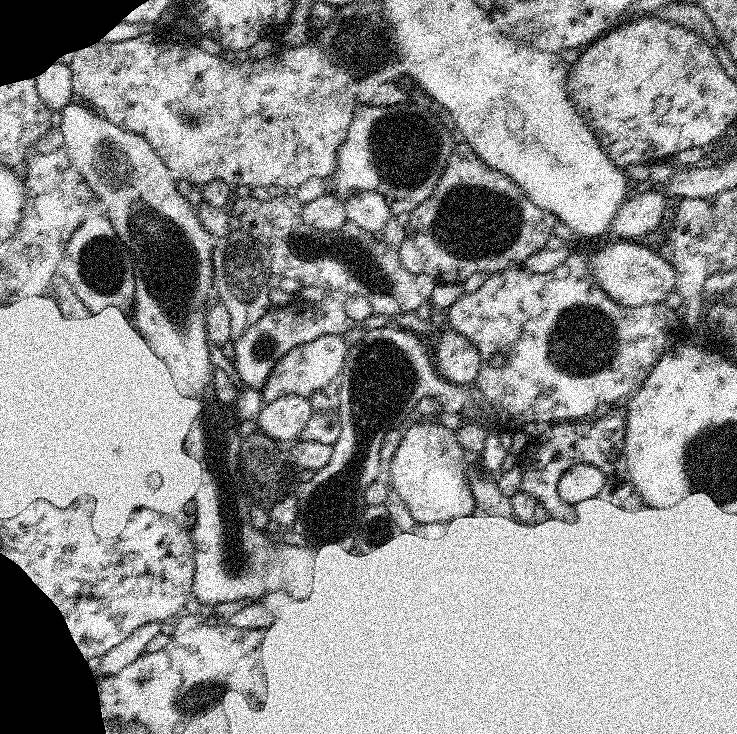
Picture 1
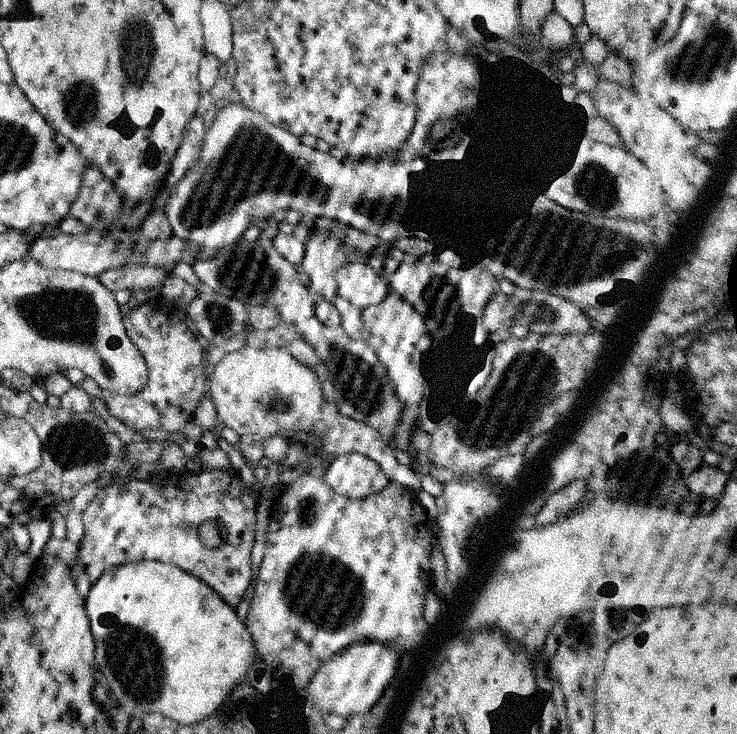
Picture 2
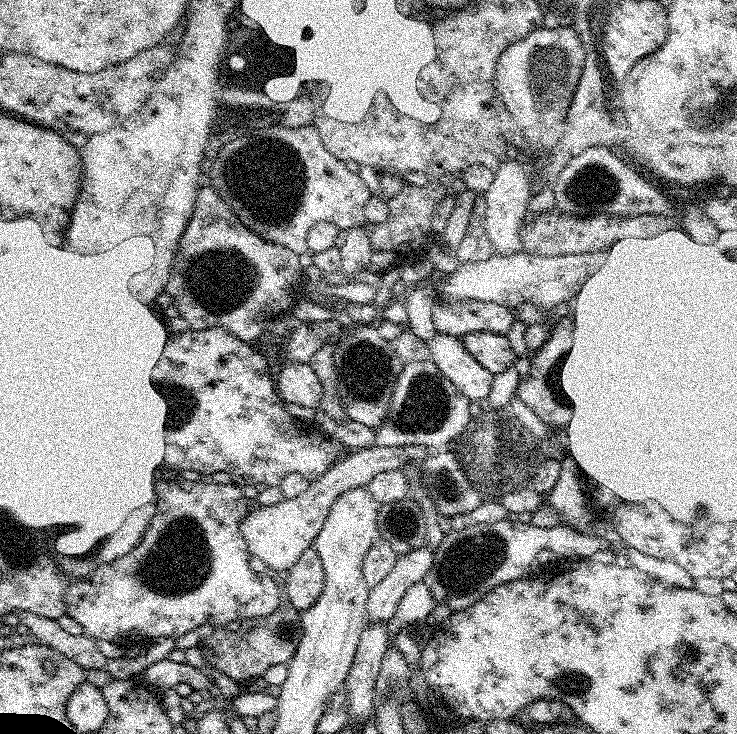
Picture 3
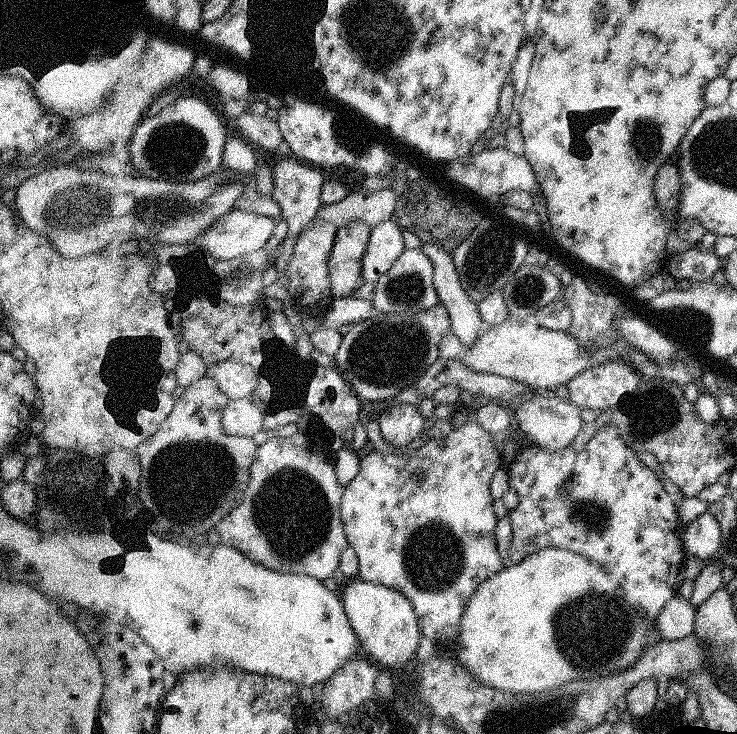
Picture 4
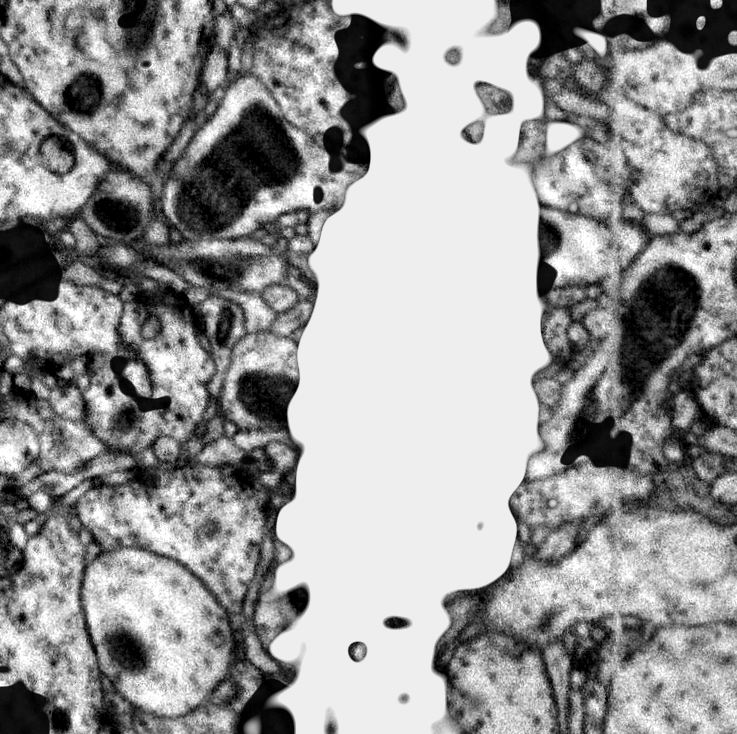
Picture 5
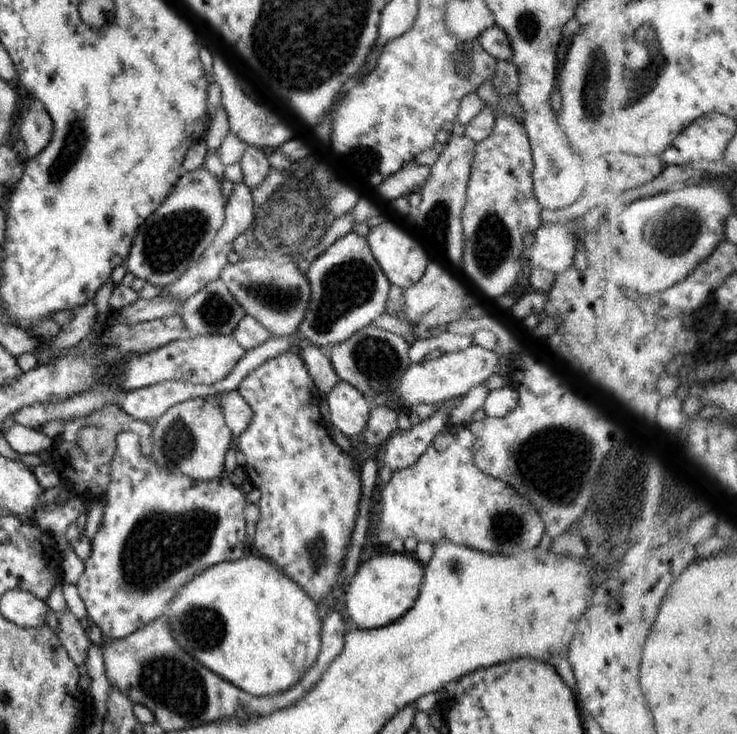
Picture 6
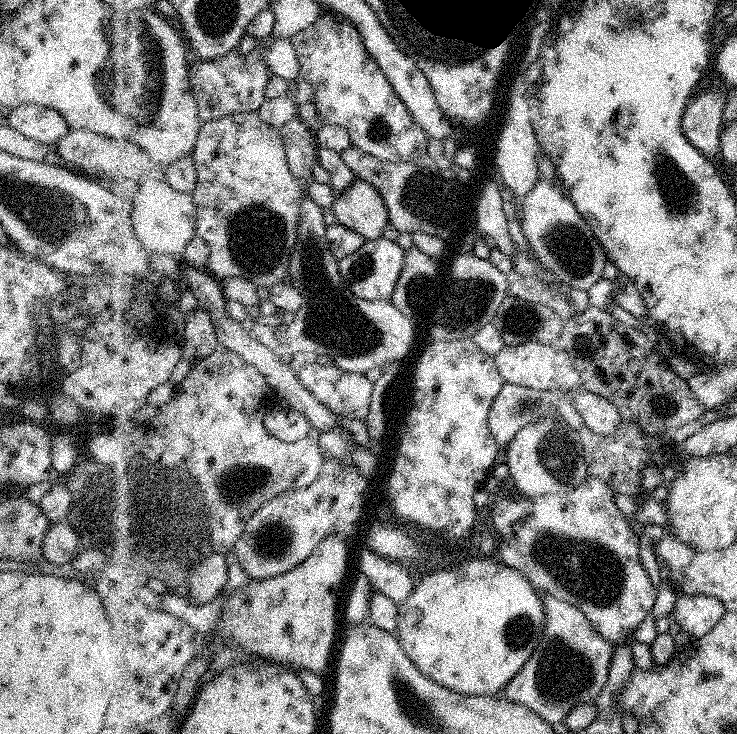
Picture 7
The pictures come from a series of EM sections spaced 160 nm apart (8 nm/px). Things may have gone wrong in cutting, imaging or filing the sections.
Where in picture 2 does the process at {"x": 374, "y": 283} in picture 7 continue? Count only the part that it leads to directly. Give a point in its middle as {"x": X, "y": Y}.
{"x": 358, "y": 284}

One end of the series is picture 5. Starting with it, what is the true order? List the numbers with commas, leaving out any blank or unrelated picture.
5, 2, 1, 4, 3, 6, 7

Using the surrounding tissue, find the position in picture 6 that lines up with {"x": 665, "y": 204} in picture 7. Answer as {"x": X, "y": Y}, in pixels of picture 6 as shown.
{"x": 60, "y": 200}

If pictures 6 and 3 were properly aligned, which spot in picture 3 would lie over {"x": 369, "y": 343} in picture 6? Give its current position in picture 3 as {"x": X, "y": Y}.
{"x": 376, "y": 380}

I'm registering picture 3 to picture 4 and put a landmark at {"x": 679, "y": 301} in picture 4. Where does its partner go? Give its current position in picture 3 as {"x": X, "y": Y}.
{"x": 423, "y": 699}

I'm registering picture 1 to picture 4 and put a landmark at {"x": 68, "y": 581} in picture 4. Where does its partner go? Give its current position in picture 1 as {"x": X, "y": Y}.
{"x": 441, "y": 1}

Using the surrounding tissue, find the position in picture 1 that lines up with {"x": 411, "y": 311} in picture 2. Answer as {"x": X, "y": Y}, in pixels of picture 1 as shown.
{"x": 298, "y": 370}

